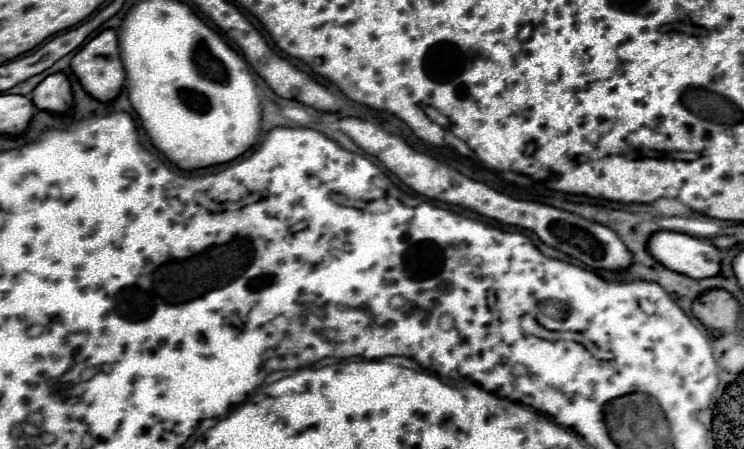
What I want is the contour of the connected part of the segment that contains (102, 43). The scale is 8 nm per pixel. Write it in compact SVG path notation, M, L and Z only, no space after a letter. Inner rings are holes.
M104 29L90 39L80 51L76 51L70 65L84 89L100 101L114 99L126 79L118 57L118 39L114 29Z

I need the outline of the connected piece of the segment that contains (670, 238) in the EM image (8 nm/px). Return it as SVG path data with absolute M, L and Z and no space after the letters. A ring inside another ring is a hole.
M656 231L650 235L648 253L664 267L694 277L714 277L720 273L718 249L708 239L698 239L676 231Z

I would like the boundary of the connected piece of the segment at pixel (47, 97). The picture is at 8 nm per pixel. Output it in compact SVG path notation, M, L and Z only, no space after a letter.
M52 73L44 81L40 81L32 91L32 103L38 109L52 111L52 113L64 113L72 107L72 89L70 81L64 73Z

